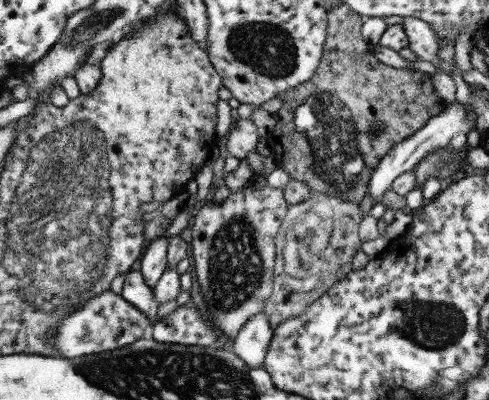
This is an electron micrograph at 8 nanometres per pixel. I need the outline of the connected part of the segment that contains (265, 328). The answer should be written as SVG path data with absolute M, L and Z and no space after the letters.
M264 313L256 314L238 336L234 343L235 352L250 366L250 368L264 368L267 360L268 353L272 346L272 342L275 336L275 329L272 327L270 316Z

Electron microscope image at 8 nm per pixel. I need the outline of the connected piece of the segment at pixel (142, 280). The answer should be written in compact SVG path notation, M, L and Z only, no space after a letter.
M134 270L127 276L124 286L122 296L143 312L148 313L151 322L155 320L161 305L157 300L155 290L147 283L145 275L140 270Z

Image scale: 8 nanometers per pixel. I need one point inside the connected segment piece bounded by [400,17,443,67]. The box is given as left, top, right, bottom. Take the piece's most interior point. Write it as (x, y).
(422, 40)

